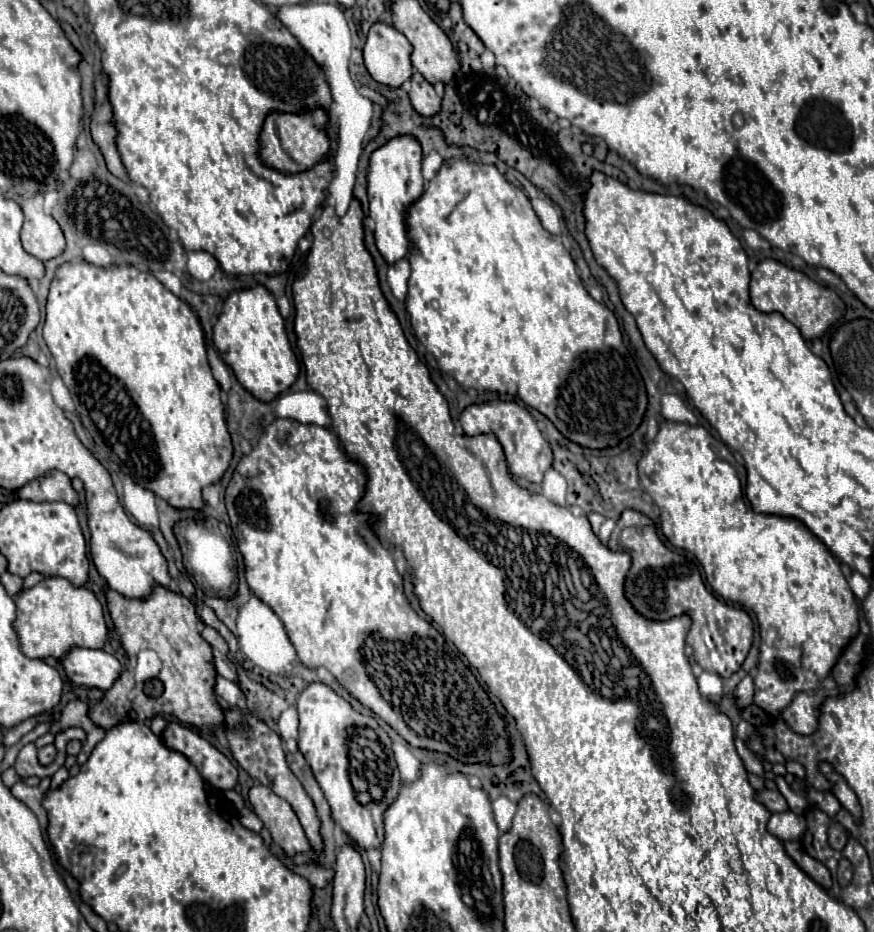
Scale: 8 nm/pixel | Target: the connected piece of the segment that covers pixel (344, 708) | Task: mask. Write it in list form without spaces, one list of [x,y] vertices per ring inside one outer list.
[[[319,682],[309,684],[301,692],[301,696],[297,698],[297,710],[299,710],[299,750],[305,756],[307,764],[311,766],[331,806],[331,816],[335,824],[343,828],[343,832],[353,840],[357,848],[363,850],[381,848],[385,840],[383,832],[385,808],[393,804],[397,792],[401,790],[399,770],[395,760],[385,760],[385,764],[381,764],[381,780],[377,780],[377,784],[365,784],[365,780],[361,780],[361,792],[357,792],[357,784],[349,780],[349,734],[347,734],[347,730],[353,726],[377,728],[377,722],[369,716],[355,712],[347,700],[343,700],[329,686]]]

